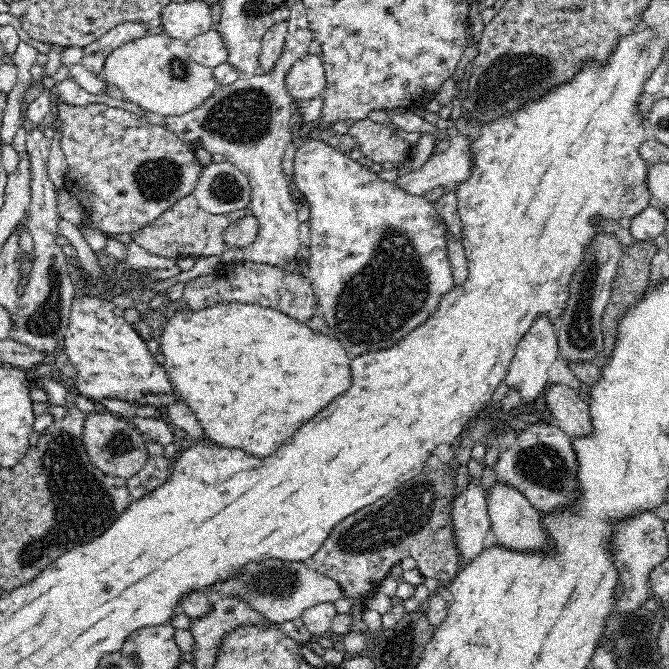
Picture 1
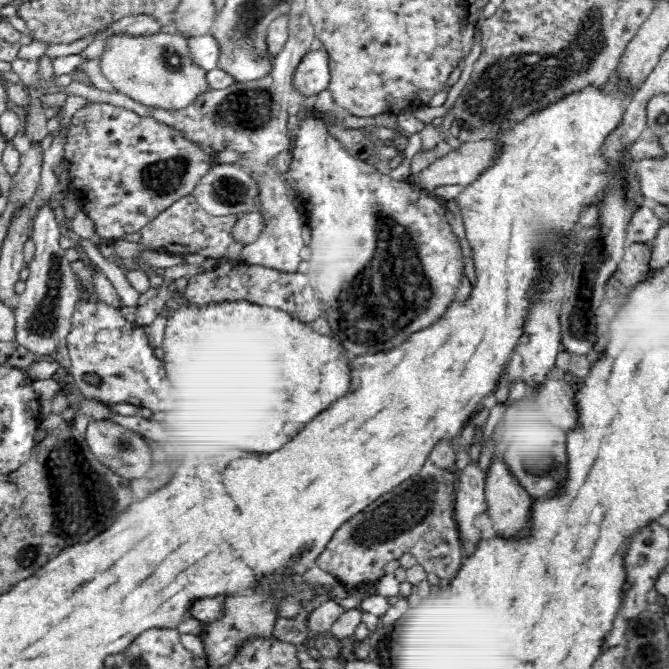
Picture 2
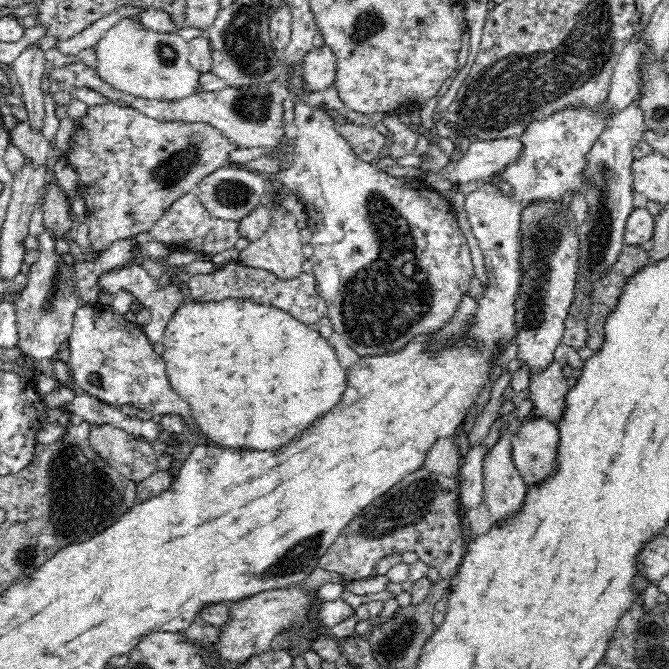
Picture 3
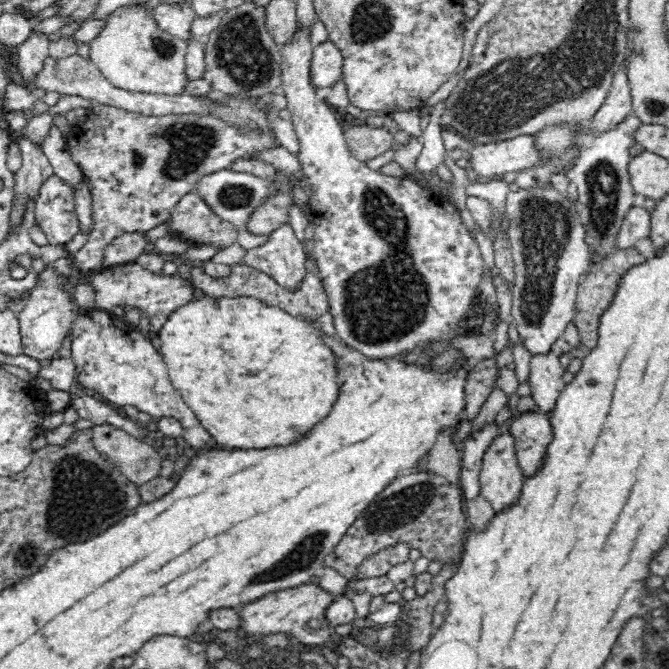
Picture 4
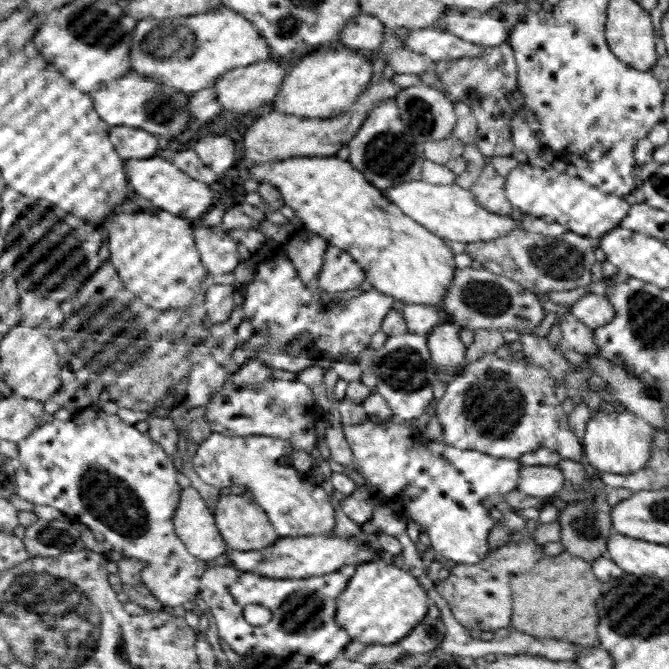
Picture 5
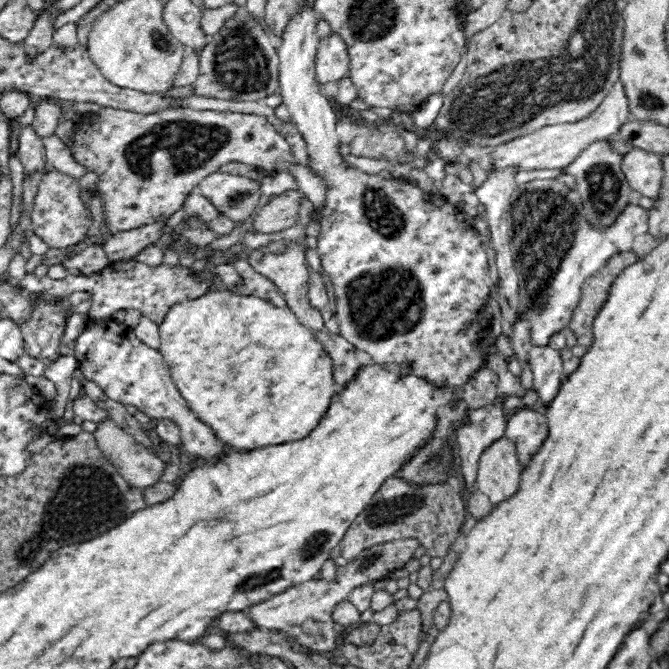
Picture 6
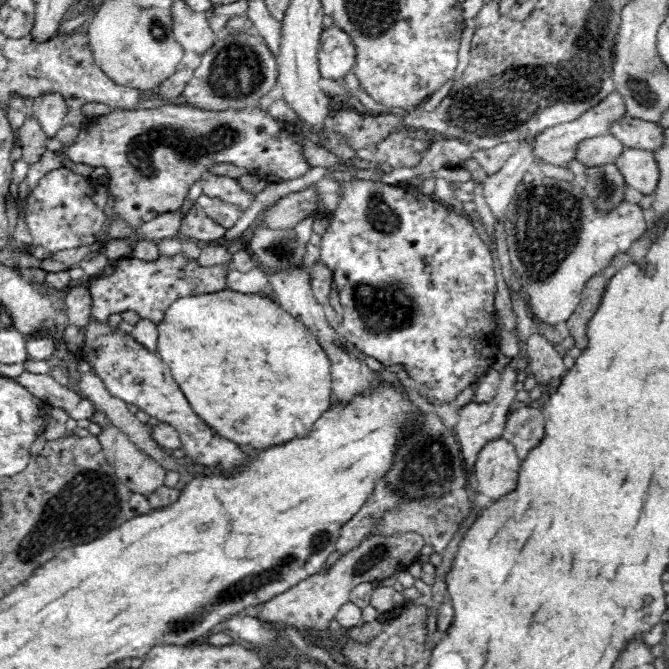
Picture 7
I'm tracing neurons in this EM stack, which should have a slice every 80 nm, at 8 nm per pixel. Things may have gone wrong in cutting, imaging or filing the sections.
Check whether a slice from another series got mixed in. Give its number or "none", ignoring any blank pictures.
5

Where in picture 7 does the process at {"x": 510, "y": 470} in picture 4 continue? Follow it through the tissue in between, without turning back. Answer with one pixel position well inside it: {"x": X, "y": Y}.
{"x": 494, "y": 473}

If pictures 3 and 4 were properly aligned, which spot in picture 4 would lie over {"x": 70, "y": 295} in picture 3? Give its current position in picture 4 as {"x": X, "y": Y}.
{"x": 70, "y": 295}

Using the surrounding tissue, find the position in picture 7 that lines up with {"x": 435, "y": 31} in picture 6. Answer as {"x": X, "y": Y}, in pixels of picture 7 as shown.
{"x": 435, "y": 31}

